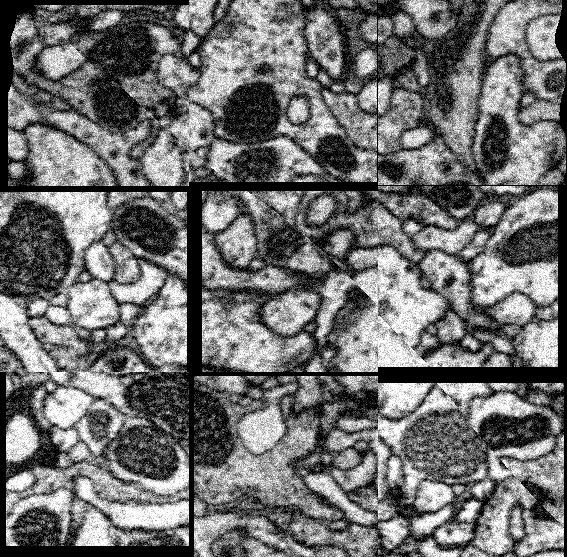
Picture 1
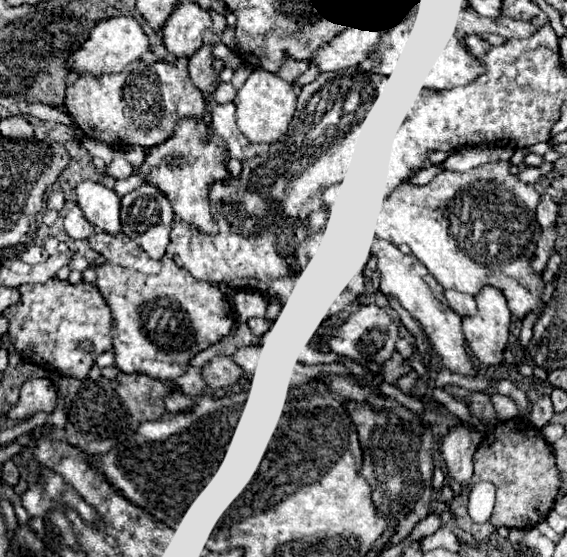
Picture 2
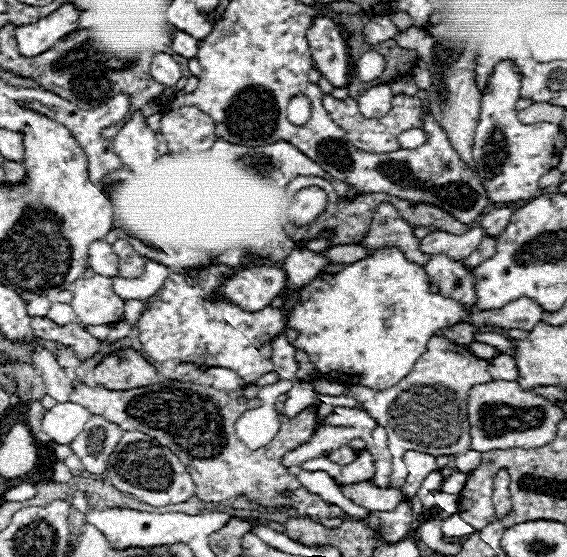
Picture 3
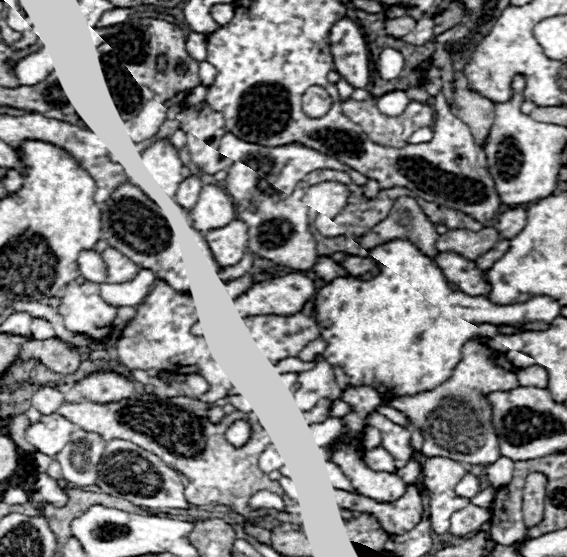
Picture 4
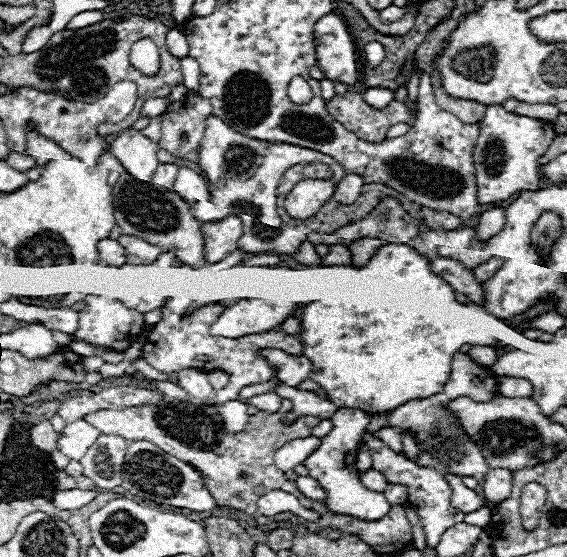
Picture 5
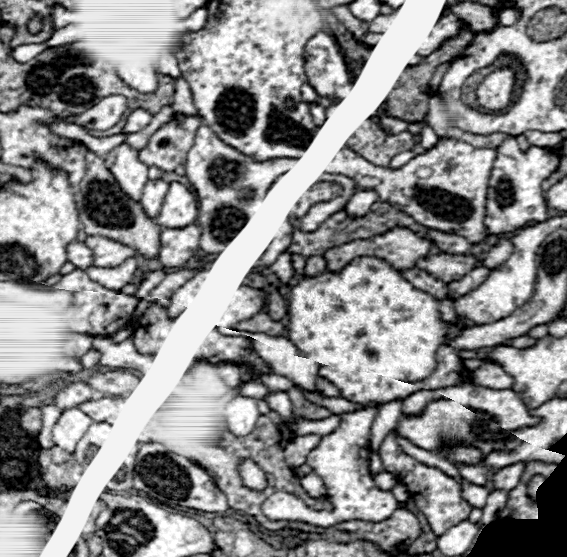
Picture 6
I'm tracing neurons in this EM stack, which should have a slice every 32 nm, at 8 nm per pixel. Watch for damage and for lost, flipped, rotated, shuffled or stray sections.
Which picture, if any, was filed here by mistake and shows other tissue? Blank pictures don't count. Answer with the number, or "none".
2

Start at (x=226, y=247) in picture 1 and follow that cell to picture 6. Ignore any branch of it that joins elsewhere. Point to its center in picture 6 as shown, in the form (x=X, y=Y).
(x=178, y=246)

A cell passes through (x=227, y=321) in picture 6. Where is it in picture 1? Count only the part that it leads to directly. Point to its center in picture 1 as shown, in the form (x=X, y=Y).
(x=287, y=314)

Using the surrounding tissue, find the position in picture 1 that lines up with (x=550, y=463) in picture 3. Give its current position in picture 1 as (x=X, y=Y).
(x=547, y=475)

